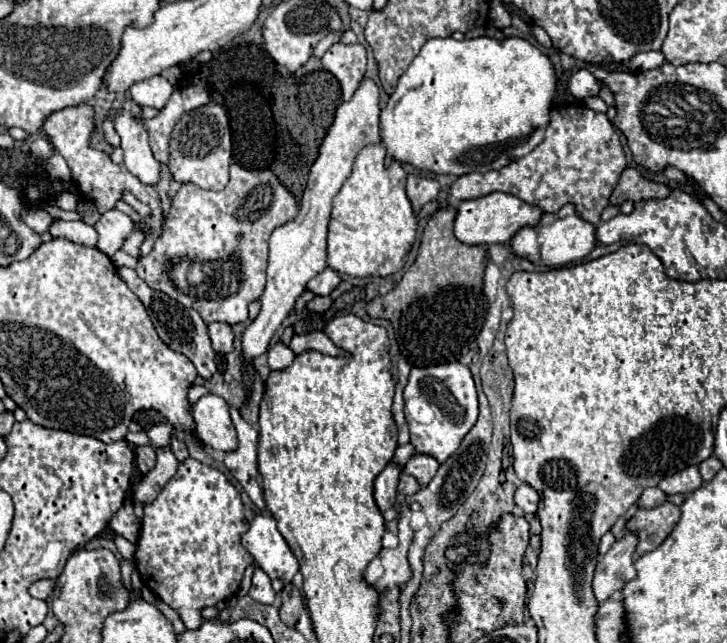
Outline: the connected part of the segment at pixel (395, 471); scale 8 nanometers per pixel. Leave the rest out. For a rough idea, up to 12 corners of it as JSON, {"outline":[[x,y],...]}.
{"outline":[[390,463],[378,477],[374,499],[380,511],[394,505],[402,465]]}

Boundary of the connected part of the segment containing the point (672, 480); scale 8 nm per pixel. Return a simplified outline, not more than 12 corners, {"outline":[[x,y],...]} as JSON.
{"outline":[[698,467],[664,477],[658,487],[666,495],[692,493],[702,485]]}

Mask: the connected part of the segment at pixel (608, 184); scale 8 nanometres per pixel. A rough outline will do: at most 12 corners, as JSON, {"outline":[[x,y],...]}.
{"outline":[[586,105],[554,107],[534,151],[468,173],[454,201],[502,191],[598,225],[626,169],[622,135]]}

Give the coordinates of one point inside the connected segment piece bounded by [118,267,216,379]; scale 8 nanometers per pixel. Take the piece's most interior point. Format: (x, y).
(182, 329)

